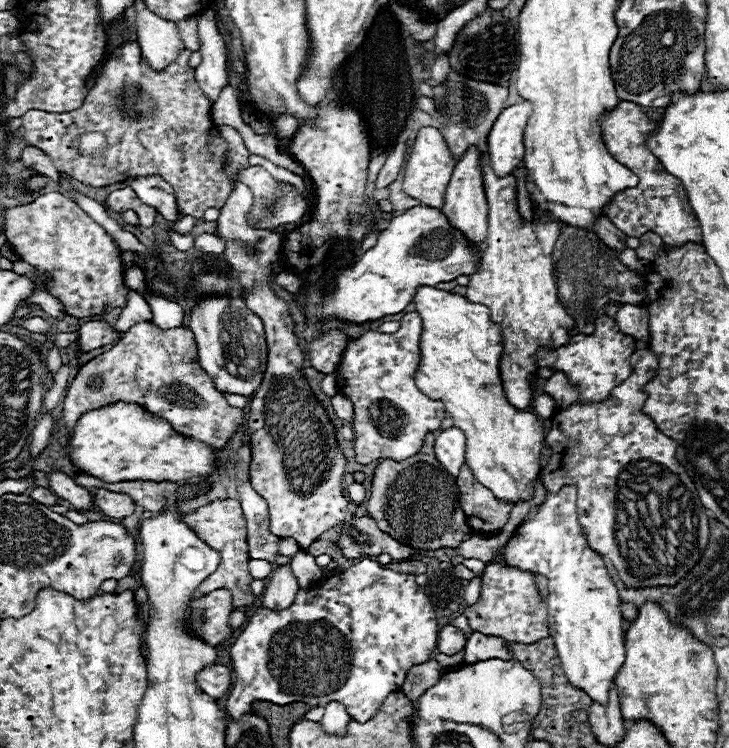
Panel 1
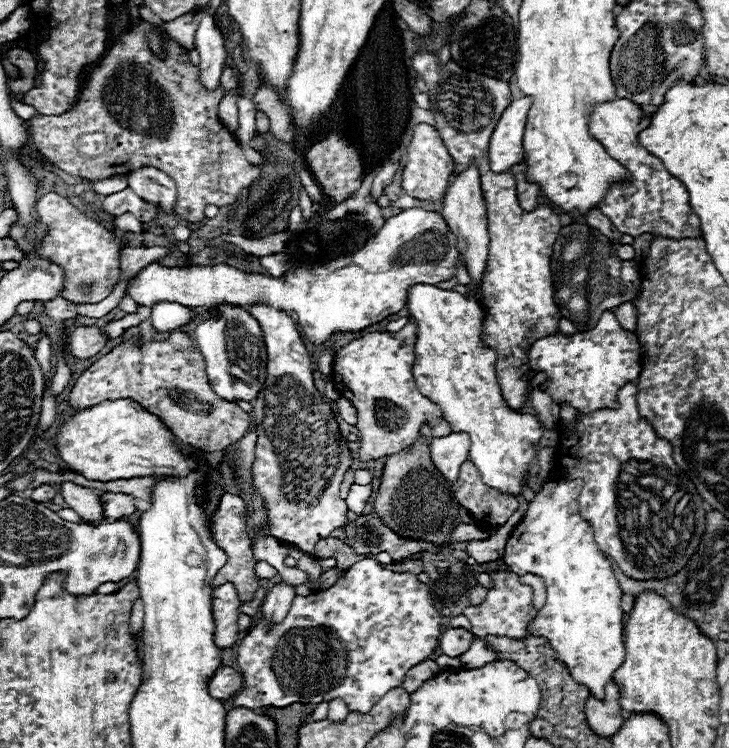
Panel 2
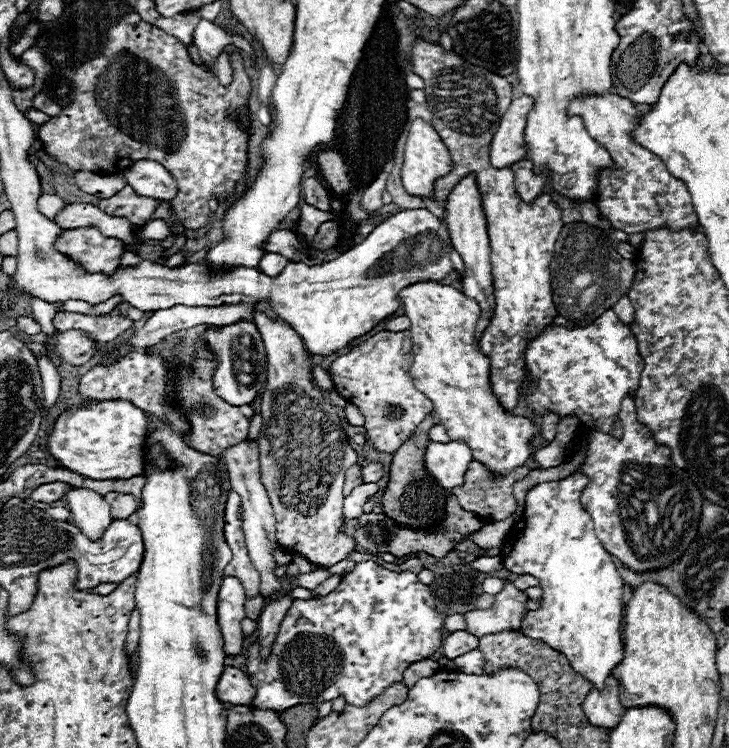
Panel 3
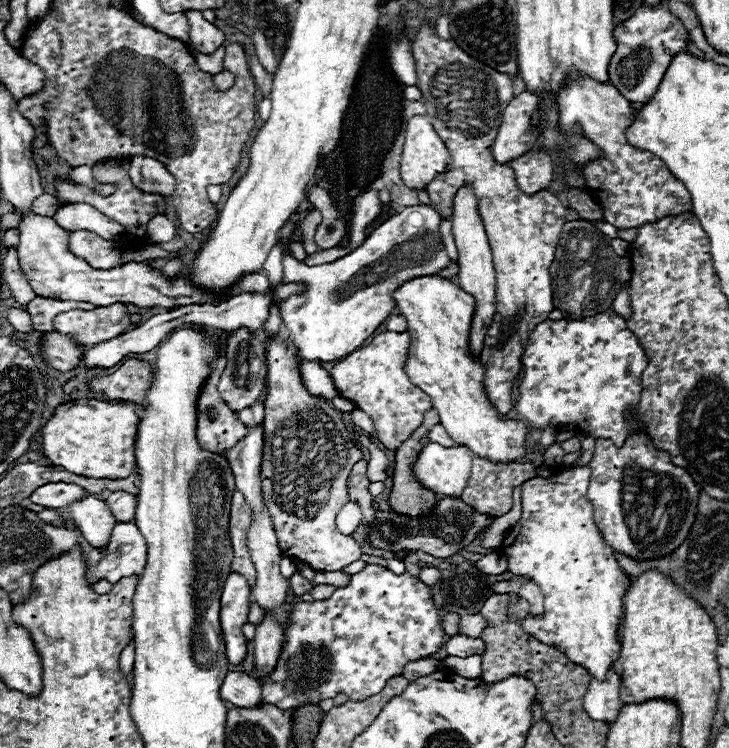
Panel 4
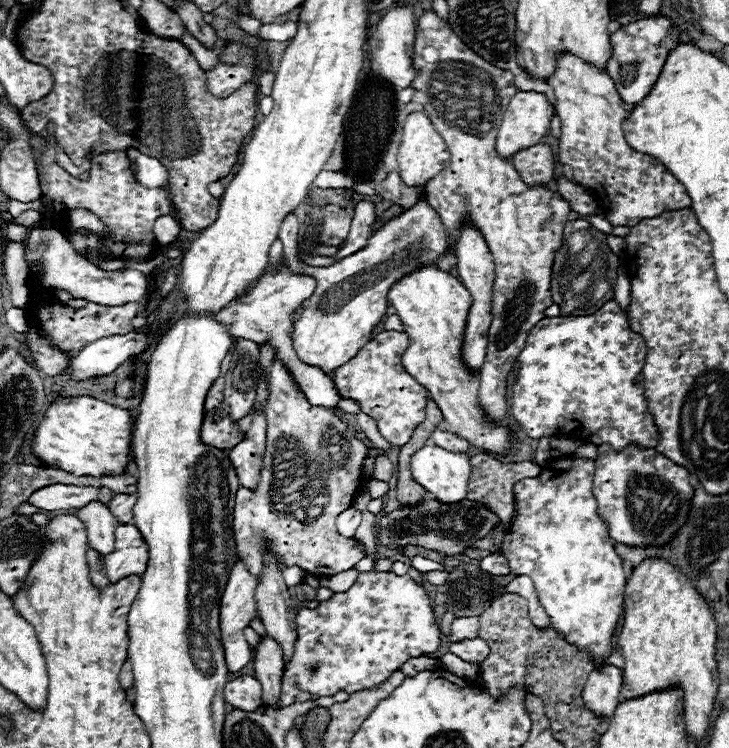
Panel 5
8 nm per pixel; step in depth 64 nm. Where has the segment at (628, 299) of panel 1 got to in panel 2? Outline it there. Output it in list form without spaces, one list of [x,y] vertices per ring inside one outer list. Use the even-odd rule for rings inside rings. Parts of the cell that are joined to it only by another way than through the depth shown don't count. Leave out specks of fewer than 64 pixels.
[[[584,222],[568,224],[560,230],[552,254],[554,302],[564,318],[572,320],[580,332],[590,330],[602,312],[630,302],[640,286],[640,266],[636,260],[620,260],[606,236]]]

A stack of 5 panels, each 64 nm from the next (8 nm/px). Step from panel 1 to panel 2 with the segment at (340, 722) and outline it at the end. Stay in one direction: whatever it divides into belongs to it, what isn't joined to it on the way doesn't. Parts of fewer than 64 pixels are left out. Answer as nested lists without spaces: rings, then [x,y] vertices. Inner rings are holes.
[[[336,698],[336,700],[330,702],[330,708],[328,708],[328,720],[332,720],[332,722],[342,722],[342,720],[346,718],[346,714],[348,714],[348,706],[344,704],[344,700]]]

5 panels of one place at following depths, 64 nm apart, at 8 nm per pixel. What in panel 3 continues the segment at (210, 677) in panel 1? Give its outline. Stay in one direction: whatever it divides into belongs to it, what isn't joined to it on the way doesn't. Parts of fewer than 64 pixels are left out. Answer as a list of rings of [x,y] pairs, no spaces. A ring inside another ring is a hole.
[[[226,666],[220,682],[216,686],[216,696],[220,702],[230,702],[234,706],[248,706],[254,700],[256,688],[250,684],[250,678],[232,666]]]

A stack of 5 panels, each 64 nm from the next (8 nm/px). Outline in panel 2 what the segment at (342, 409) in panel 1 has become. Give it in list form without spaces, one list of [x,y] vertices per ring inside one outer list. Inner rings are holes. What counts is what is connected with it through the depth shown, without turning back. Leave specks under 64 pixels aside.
[[[340,398],[340,400],[336,402],[336,406],[338,406],[338,412],[340,412],[340,418],[342,418],[344,422],[348,422],[348,424],[356,426],[356,422],[358,422],[356,408],[354,408],[346,398]]]

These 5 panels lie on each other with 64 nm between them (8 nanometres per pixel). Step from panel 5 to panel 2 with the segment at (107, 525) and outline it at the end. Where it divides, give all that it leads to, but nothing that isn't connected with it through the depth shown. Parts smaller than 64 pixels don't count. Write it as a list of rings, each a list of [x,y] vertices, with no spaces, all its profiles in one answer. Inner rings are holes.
[[[62,482],[58,486],[58,492],[68,502],[68,506],[82,518],[82,522],[86,522],[86,524],[102,524],[104,508],[102,508],[100,496],[94,490],[76,486],[72,482]]]

